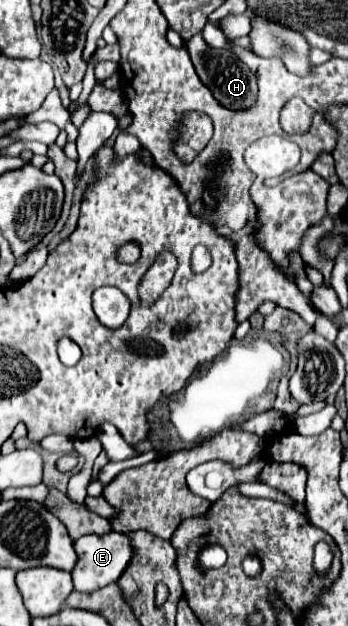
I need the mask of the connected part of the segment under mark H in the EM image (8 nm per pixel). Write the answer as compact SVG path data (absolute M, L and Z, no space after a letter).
M197 34L195 38L191 38L187 42L187 52L191 56L191 62L197 70L197 76L201 78L201 82L215 94L215 100L233 110L233 112L239 112L239 110L247 110L247 108L253 108L255 106L255 100L257 100L257 76L231 52L231 50L215 50L215 48L209 48L201 34Z

